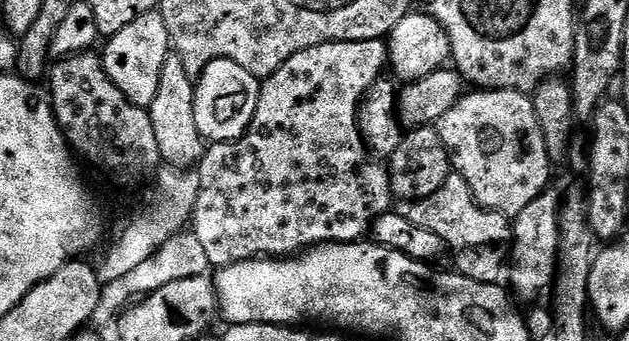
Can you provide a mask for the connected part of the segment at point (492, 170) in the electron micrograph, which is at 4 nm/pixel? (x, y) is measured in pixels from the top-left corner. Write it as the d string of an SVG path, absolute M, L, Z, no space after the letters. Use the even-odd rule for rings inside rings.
M473 89L462 94L457 104L435 124L439 137L449 154L452 170L467 181L473 198L480 207L488 211L498 211L500 215L516 217L550 186L549 166L551 160L547 145L543 141L543 129L539 117L535 117L533 100L524 91L487 91Z

